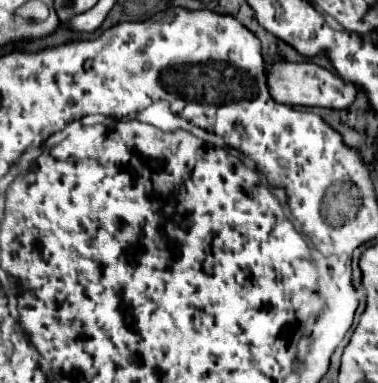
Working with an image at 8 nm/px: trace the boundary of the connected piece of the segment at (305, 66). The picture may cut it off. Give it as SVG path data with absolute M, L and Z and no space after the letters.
M279 62L269 66L269 88L271 96L289 106L323 106L323 108L349 108L357 96L357 88L349 82L343 82L337 74L313 64L313 62Z

